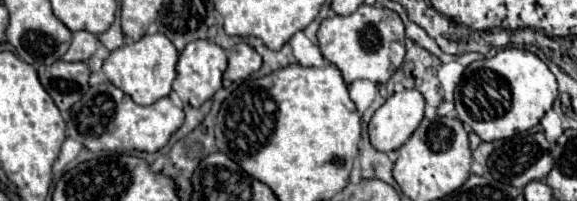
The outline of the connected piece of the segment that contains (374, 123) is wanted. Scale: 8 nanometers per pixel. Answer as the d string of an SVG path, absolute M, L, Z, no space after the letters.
M403 90L393 94L371 118L369 138L381 152L397 150L417 130L423 120L425 98L419 90Z

